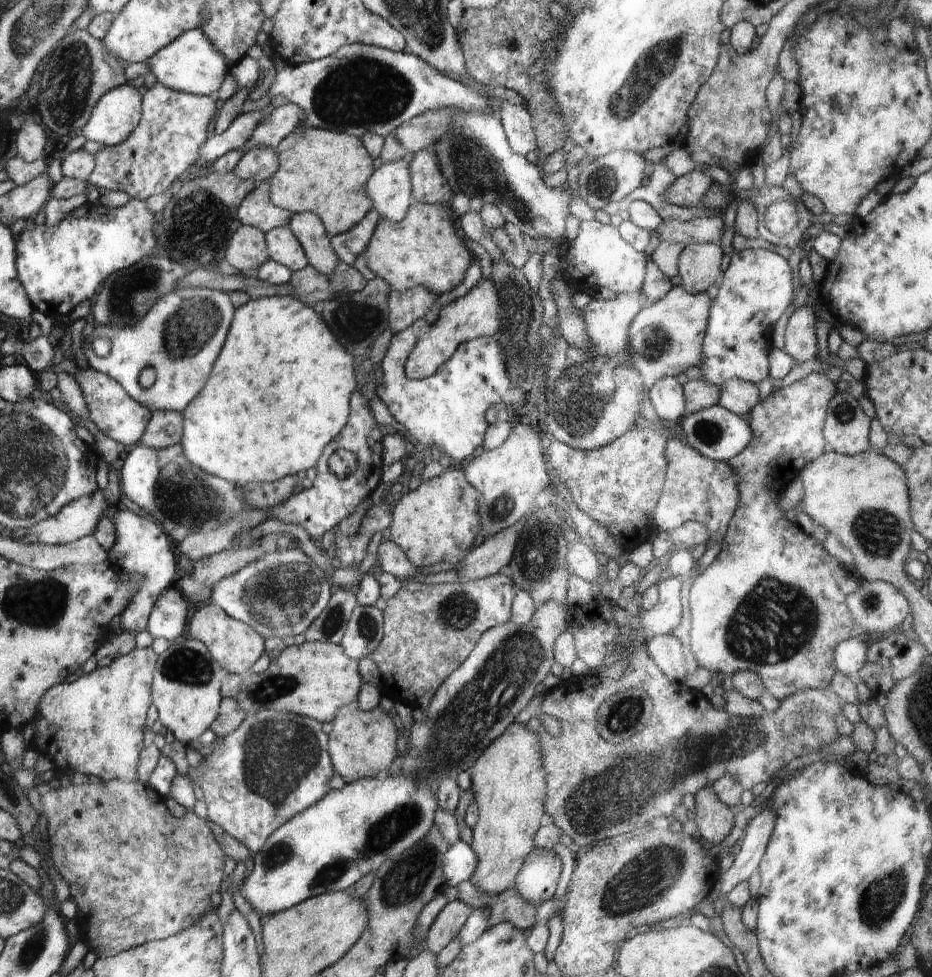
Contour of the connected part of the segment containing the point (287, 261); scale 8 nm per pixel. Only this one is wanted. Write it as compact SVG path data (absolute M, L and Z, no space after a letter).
M278 227L266 233L269 242L269 258L282 263L290 270L304 269L309 264L303 246L290 227Z

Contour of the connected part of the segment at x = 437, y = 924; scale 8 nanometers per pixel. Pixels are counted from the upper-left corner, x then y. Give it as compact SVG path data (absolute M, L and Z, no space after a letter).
M460 899L447 902L430 927L426 947L438 954L464 926L472 912L472 907Z

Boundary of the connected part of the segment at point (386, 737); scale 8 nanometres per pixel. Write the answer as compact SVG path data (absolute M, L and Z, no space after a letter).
M380 705L371 711L363 711L358 706L345 706L338 710L329 727L331 757L346 783L386 774L399 753L396 749L396 727L392 717Z

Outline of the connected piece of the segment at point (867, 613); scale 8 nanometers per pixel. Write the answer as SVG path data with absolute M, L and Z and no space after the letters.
M864 579L862 586L846 600L846 604L850 606L850 612L860 624L868 630L870 634L866 636L885 636L900 629L900 626L906 616L911 613L911 608L906 597L890 583L867 581Z

